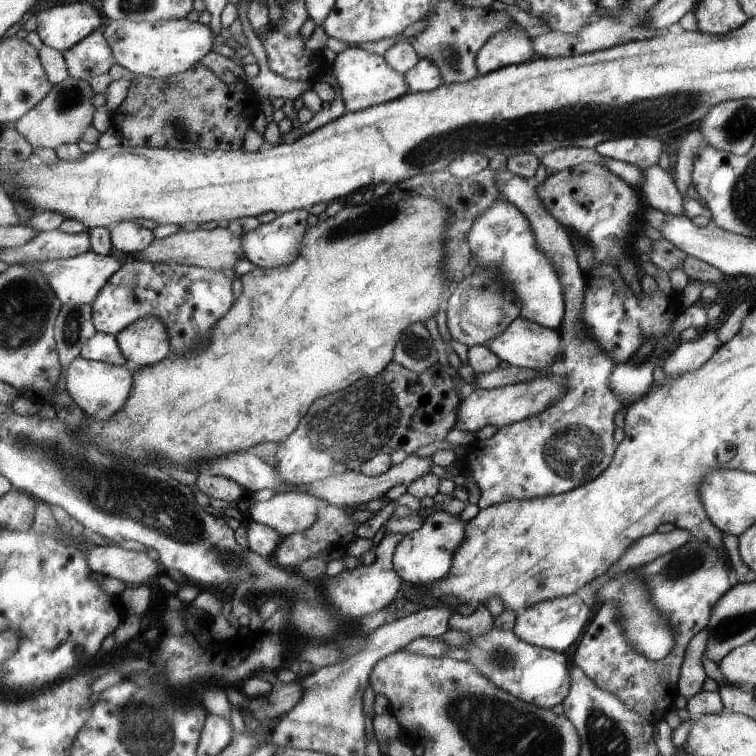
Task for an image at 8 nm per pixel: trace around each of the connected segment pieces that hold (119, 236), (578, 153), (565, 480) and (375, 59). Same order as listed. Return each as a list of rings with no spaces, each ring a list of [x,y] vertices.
[[[124,221],[111,227],[113,248],[122,251],[128,257],[149,247],[154,239],[154,233],[138,222]]]
[[[560,147],[547,152],[547,155],[543,156],[542,162],[546,167],[552,168],[554,172],[582,163],[605,165],[602,162],[602,155],[595,148],[588,147]]]
[[[507,170],[506,172],[497,171],[496,182],[502,197],[515,204],[524,213],[524,216],[527,216],[528,220],[531,221],[531,229],[537,246],[550,259],[554,270],[558,273],[560,284],[563,285],[563,295],[566,300],[566,318],[563,320],[563,327],[559,330],[562,333],[562,359],[553,364],[553,372],[563,376],[567,394],[539,415],[516,421],[506,427],[500,427],[494,436],[486,440],[478,440],[477,438],[469,446],[469,451],[460,459],[460,467],[461,472],[469,474],[481,490],[481,497],[477,505],[480,509],[510,499],[535,499],[536,497],[565,493],[579,487],[581,484],[594,480],[596,476],[600,476],[606,470],[606,466],[611,464],[617,451],[614,440],[612,440],[612,436],[614,436],[614,414],[628,406],[627,403],[624,403],[615,395],[609,384],[611,372],[616,368],[611,354],[607,353],[596,339],[589,337],[585,324],[581,321],[585,293],[587,292],[587,281],[578,267],[576,253],[572,247],[569,234],[564,232],[564,228],[560,228],[558,221],[549,212],[546,212],[542,201],[535,193],[535,179],[523,179]]]
[[[358,45],[347,46],[344,50],[337,48],[337,57],[331,69],[339,84],[346,113],[399,99],[400,96],[408,93],[405,75],[396,72],[382,55],[369,53],[359,48]]]

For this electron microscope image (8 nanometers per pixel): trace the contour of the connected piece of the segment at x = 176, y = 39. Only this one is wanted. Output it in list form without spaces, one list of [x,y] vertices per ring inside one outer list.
[[[184,19],[157,21],[112,21],[104,28],[115,62],[132,74],[166,78],[186,72],[206,56],[214,38],[211,25]]]

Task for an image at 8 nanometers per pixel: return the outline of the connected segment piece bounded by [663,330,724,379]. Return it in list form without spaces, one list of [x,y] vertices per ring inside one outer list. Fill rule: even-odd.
[[[710,330],[691,341],[677,343],[664,356],[663,370],[666,379],[671,376],[689,373],[699,369],[715,354],[724,342],[720,340],[717,330]]]

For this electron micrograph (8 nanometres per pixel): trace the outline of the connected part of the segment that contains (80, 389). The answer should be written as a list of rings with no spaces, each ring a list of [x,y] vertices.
[[[78,356],[65,370],[64,386],[72,400],[86,416],[97,421],[107,421],[124,408],[133,387],[134,380],[124,365],[113,365],[102,361],[91,361]]]

